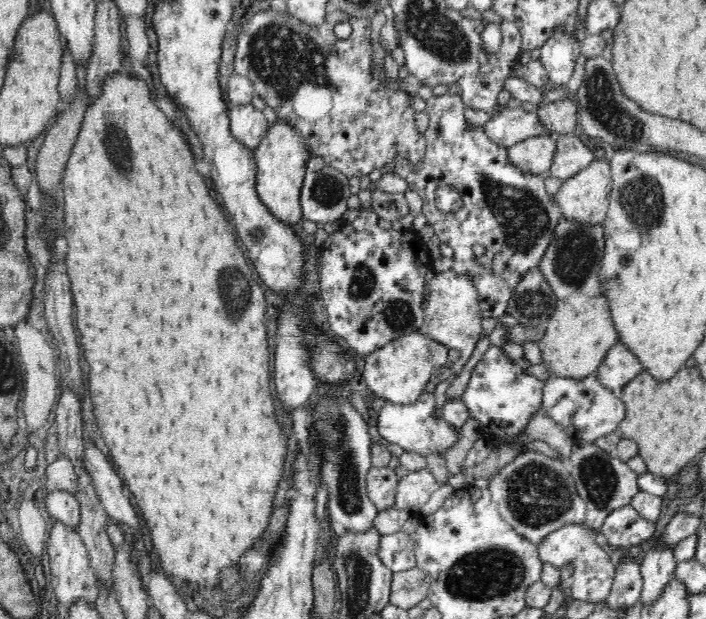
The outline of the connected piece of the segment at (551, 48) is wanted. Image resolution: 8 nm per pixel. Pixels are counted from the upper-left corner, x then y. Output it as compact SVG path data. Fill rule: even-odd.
M556 32L542 46L540 62L549 74L549 80L564 87L572 78L576 60L581 54L581 42L576 37Z

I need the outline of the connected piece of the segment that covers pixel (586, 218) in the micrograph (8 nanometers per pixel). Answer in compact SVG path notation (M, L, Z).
M594 159L578 174L562 182L556 204L560 208L561 217L585 223L603 223L609 209L609 194L612 187L612 177L609 162Z

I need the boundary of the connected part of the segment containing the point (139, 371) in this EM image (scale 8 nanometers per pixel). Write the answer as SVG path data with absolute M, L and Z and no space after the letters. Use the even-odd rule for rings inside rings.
M114 72L110 74L104 82L102 82L102 94L92 102L87 104L85 118L82 122L82 127L76 142L70 151L70 156L63 172L62 183L62 204L64 207L64 225L66 225L66 234L64 237L68 240L68 252L66 253L67 258L65 261L66 269L68 274L72 278L72 294L74 294L74 304L78 306L76 308L76 322L78 322L78 330L80 330L80 336L82 336L82 348L84 348L84 354L86 354L86 362L90 366L90 398L92 398L92 406L94 406L94 416L98 420L98 428L102 432L102 438L106 442L106 446L110 448L110 456L116 464L116 470L118 470L118 476L126 482L128 490L134 494L134 500L140 508L140 514L142 518L146 520L146 526L150 530L150 536L152 536L153 549L160 554L157 558L160 558L160 564L166 572L166 576L176 576L178 580L182 582L188 582L188 584L198 584L198 586L204 586L204 588L220 588L220 570L226 570L226 568L236 568L240 566L240 558L244 556L244 553L248 548L252 549L254 544L258 542L260 537L264 534L264 530L268 530L268 522L272 518L272 508L274 508L274 496L276 496L276 488L278 484L284 479L284 470L286 470L286 454L288 454L288 438L284 436L282 428L280 428L280 422L278 422L278 414L276 414L276 406L274 406L274 396L270 392L270 382L272 382L272 372L270 372L270 352L268 352L268 334L266 334L266 326L264 326L264 320L266 320L266 298L264 297L264 291L258 284L258 276L254 274L252 276L252 268L248 266L244 254L240 252L240 248L236 246L236 236L234 236L234 228L228 224L228 220L224 218L224 214L220 212L220 206L210 198L208 194L208 188L202 184L204 178L198 174L198 172L190 172L194 170L194 160L192 160L192 152L184 146L182 142L183 138L180 133L168 123L167 117L164 112L160 111L156 106L156 103L152 101L150 97L150 88L146 85L146 82L132 76L127 72L122 74L120 72ZM210 560L212 564L204 568L202 562Z

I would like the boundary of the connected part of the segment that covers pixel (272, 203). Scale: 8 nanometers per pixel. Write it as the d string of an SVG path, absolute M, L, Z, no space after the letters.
M276 121L269 127L266 137L254 149L257 162L256 192L267 209L288 226L298 224L303 218L300 195L301 186L307 172L307 160L311 154L304 145L303 137L293 127Z

